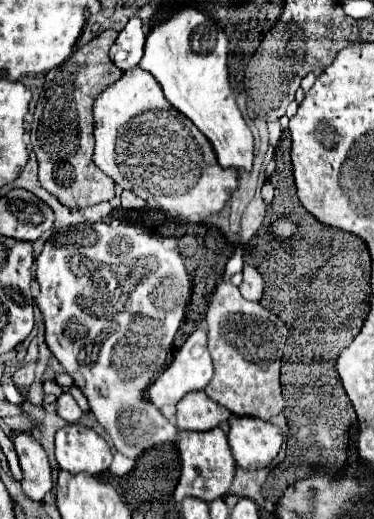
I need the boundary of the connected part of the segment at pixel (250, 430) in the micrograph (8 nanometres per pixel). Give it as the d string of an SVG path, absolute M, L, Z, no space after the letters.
M230 416L228 444L240 468L256 470L276 458L282 434L272 422L250 416Z

